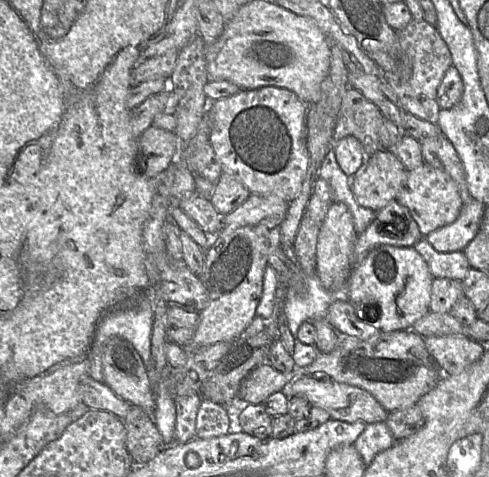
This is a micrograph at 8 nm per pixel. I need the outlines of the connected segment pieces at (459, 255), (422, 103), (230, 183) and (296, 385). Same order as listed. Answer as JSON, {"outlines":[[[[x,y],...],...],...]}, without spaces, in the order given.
{"outlines":[[[[424,237],[413,248],[427,263],[433,278],[462,281],[471,268],[463,251],[438,252]]],[[[412,19],[404,29],[398,31],[398,36],[401,47],[411,64],[410,72],[408,74],[401,74],[394,71],[383,71],[382,78],[392,89],[404,111],[427,122],[437,123],[440,111],[437,103],[437,90],[446,71],[452,65],[450,51],[436,26],[429,24],[425,20]]],[[[221,173],[214,183],[209,201],[222,216],[239,207],[249,196],[250,191],[237,177]]],[[[314,374],[294,379],[288,382],[281,392],[288,397],[302,396],[308,400],[311,406],[325,410],[330,415],[330,419],[347,423],[385,423],[389,415],[389,412],[366,390],[336,382],[325,374]]]]}

